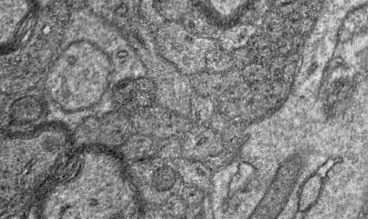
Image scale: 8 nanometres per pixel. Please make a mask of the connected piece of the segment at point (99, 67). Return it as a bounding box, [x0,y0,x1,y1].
[43,41,110,112]

